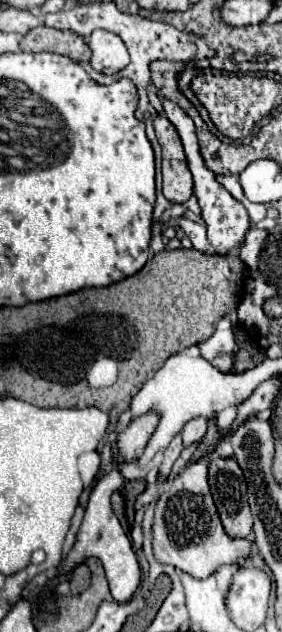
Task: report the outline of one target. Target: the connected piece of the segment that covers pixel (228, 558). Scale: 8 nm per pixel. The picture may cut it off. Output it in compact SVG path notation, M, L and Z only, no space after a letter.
M208 457L188 465L176 479L170 481L170 487L156 503L152 525L152 547L156 561L186 571L196 579L212 575L220 565L240 565L248 561L252 549L252 539L230 539L224 533L208 487L206 461Z

